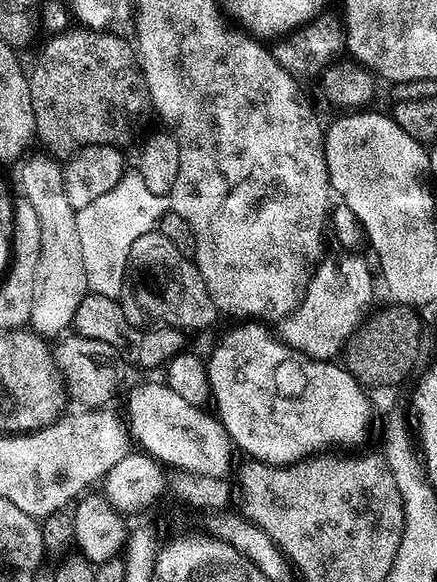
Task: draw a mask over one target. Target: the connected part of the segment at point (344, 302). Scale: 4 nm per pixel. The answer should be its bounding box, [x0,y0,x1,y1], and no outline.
[278,253,376,359]

